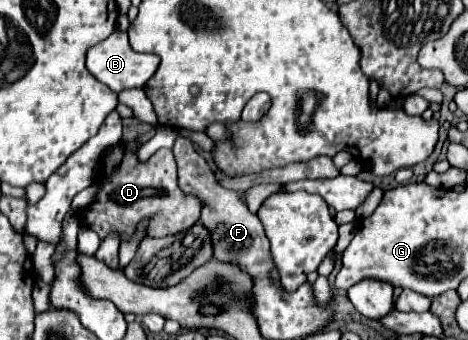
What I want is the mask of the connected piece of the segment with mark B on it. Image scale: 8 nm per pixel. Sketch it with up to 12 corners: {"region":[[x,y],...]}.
{"region":[[115,30],[87,52],[87,70],[113,92],[143,88],[159,66]]}

